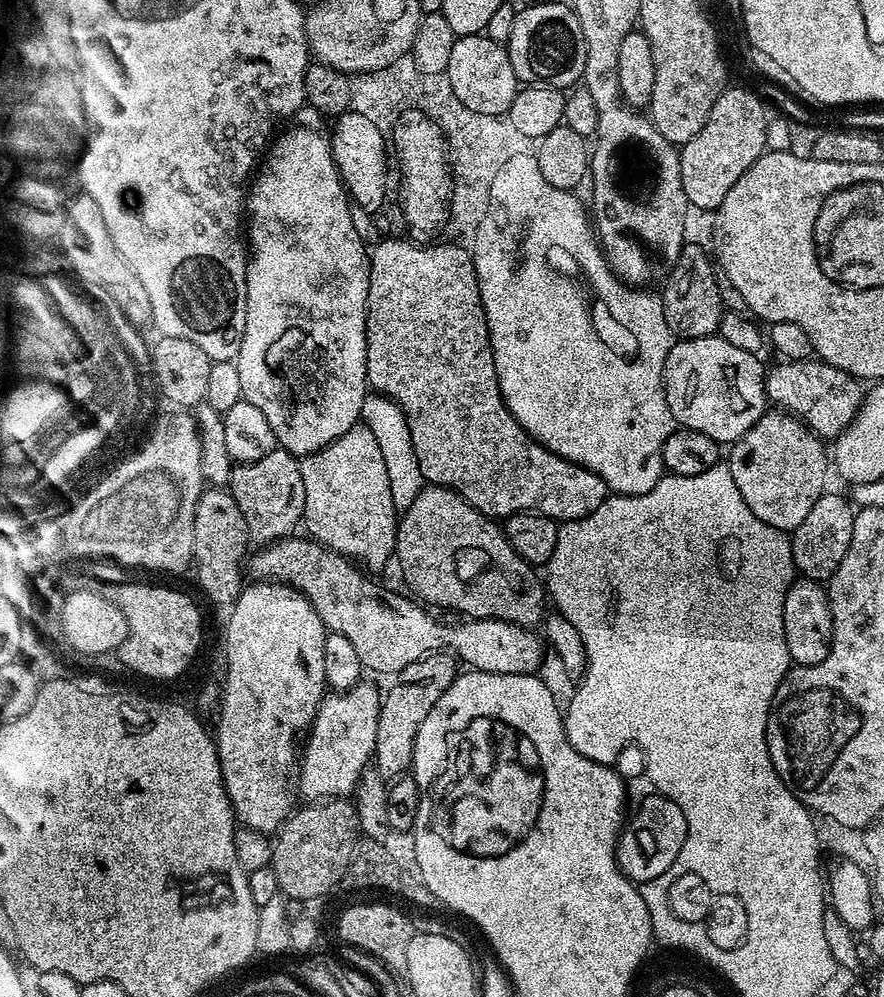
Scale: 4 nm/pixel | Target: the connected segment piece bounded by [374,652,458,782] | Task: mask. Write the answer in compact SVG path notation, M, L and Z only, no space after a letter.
M431 652L418 662L410 662L410 666L399 672L397 680L400 681L390 685L388 692L386 688L380 702L374 753L374 766L384 780L394 781L411 769L418 726L422 726L422 721L426 714L430 714L434 702L438 702L438 698L446 694L446 690L457 675L458 661L452 653Z

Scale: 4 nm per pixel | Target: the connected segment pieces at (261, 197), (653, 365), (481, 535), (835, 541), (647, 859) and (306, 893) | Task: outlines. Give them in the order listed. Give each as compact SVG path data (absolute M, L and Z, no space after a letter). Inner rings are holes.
M305 106L296 111L296 125L271 141L262 167L258 175L251 181L250 191L246 196L246 208L250 215L246 220L246 240L250 245L250 259L246 274L246 294L248 309L246 310L246 334L242 338L240 353L235 362L242 381L242 394L250 406L258 406L262 414L266 414L266 422L270 422L270 430L274 430L276 443L287 450L290 455L303 458L327 448L346 430L357 427L361 419L363 400L369 395L368 375L366 374L366 318L368 317L368 291L370 290L370 252L360 241L360 232L352 221L353 209L350 207L350 197L345 189L344 181L332 157L332 137L325 117L311 106Z
M519 155L516 158L516 188L508 188L508 196L488 196L486 218L482 218L482 226L478 226L478 238L470 247L472 261L478 274L478 290L486 314L486 326L493 339L492 354L496 359L498 386L504 395L505 406L511 409L517 422L542 447L593 472L615 495L637 496L654 490L660 477L665 475L662 446L666 446L666 438L670 438L670 434L678 427L670 414L670 406L666 406L664 393L664 359L670 354L674 337L670 326L666 326L663 299L657 293L655 296L648 292L652 290L641 290L617 280L608 267L608 262L594 239L594 228L585 201L583 204L576 195L575 191L567 192L558 190L558 186L550 186L536 158Z
M437 484L422 488L399 517L394 560L400 563L401 574L412 587L411 595L433 609L449 608L452 612L465 612L465 617L474 620L505 620L530 629L535 629L536 623L544 616L546 588L541 577L539 580L532 573L535 572L533 565L523 560L514 546L510 546L505 529L495 519L484 516L467 504L454 490L444 490Z
M832 490L825 491L823 496L814 502L810 514L791 533L792 562L795 571L805 580L826 582L838 570L846 550L850 550L850 538L854 534L854 508L847 499L835 496Z
M651 794L636 808L636 813L627 817L620 829L620 839L616 841L616 861L621 872L637 885L658 878L678 858L682 842L686 842L688 823L682 810L670 798Z
M333 798L304 807L289 816L275 833L270 867L286 898L314 902L345 879L362 833L357 810L349 799Z

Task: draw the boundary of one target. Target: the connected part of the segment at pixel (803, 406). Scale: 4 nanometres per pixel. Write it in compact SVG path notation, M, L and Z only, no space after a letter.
M819 358L776 362L773 368L771 365L766 372L764 391L767 399L776 403L773 405L777 409L792 413L821 438L835 438L844 432L856 416L865 394L861 381L855 376L825 364Z

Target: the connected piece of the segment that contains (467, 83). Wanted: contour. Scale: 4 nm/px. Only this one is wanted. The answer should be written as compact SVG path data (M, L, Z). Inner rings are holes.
M483 34L456 39L454 50L450 50L450 66L446 75L450 90L454 90L454 98L458 98L466 110L474 110L474 114L503 117L510 110L518 91L518 81L514 66L510 66L507 47Z

